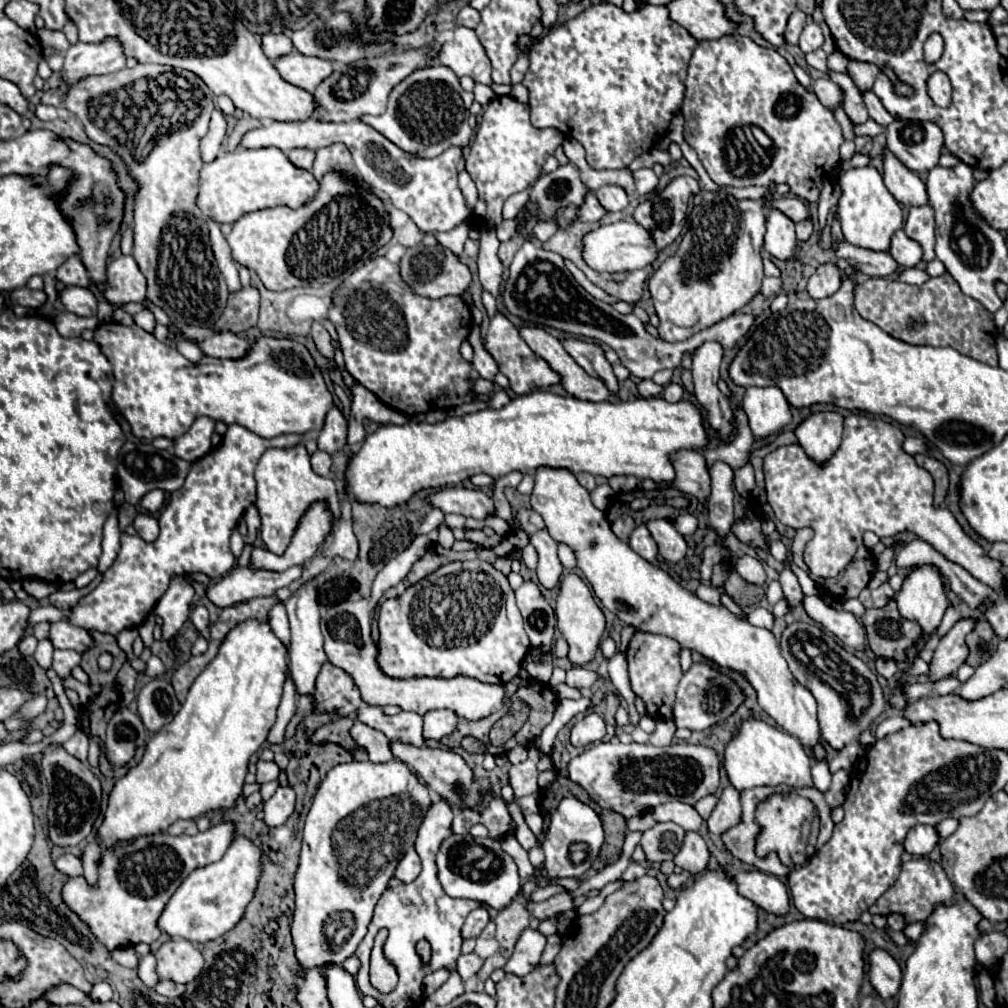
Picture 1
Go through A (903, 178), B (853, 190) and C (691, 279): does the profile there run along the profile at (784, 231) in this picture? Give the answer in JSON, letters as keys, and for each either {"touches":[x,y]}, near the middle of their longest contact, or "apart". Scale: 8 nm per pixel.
{"A":"apart","B":"apart","C":{"touches":[765,230]}}

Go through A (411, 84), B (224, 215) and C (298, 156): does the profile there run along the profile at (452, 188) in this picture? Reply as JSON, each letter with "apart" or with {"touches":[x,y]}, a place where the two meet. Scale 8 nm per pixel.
{"A":{"touches":[401,147]},"B":{"touches":[265,147]},"C":{"touches":[300,147]}}

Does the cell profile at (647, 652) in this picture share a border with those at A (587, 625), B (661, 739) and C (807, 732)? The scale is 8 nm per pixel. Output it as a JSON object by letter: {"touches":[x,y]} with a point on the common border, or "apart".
{"A":"apart","B":{"touches":[664,719]},"C":{"touches":[661,635]}}

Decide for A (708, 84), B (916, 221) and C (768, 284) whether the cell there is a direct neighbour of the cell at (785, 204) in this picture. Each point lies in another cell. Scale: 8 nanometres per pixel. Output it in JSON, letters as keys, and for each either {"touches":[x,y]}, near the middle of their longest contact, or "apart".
{"A":{"touches":[801,199]},"B":"apart","C":"apart"}

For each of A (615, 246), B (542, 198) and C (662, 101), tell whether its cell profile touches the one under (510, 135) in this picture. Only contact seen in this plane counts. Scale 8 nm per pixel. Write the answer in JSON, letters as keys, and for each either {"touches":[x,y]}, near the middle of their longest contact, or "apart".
{"A":"apart","B":{"touches":[535,180]},"C":{"touches":[544,127]}}

